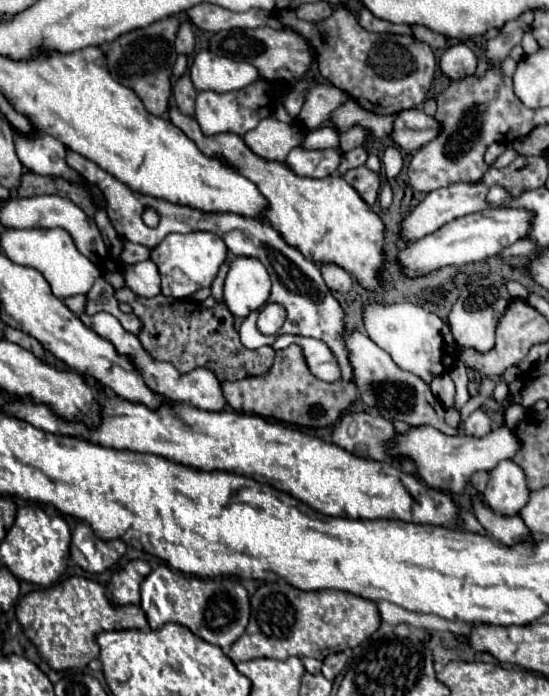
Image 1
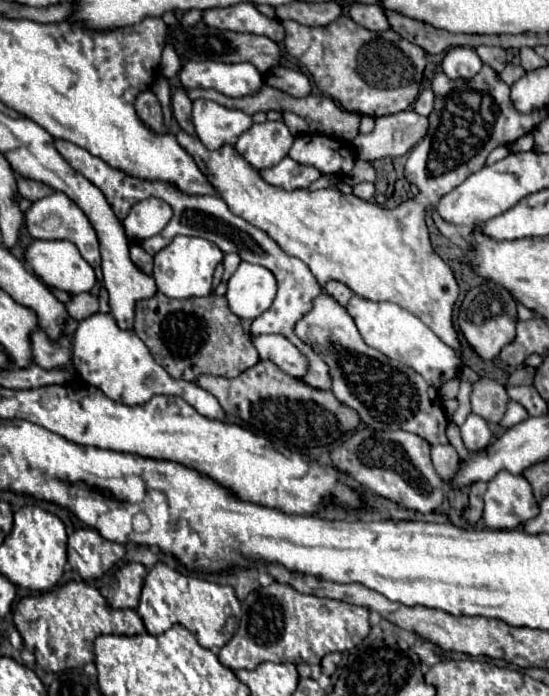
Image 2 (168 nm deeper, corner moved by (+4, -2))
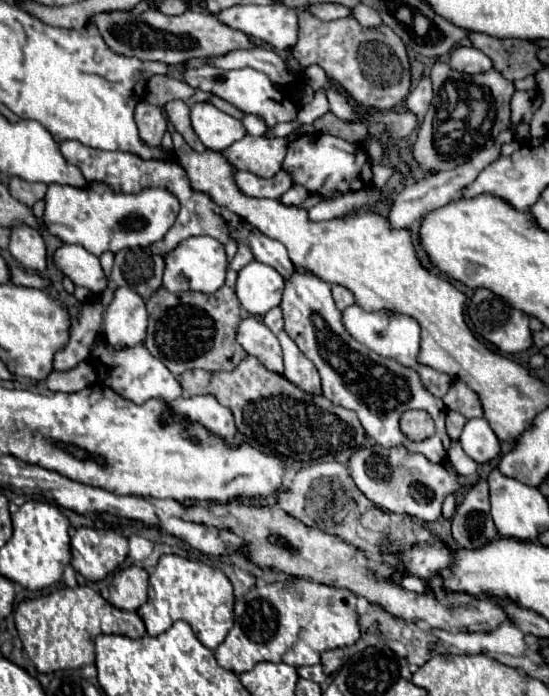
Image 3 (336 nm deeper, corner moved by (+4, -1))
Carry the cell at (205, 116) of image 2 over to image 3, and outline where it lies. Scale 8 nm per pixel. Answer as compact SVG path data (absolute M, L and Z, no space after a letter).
M195 103L191 107L191 125L201 143L219 153L247 133L239 119L219 111L211 103Z

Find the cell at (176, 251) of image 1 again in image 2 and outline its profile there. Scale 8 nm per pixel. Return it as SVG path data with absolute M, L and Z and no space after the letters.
M175 236L163 250L155 254L153 278L157 290L169 298L191 298L191 296L209 296L211 294L211 280L215 266L223 260L223 252L219 246L205 238L191 238L191 236Z

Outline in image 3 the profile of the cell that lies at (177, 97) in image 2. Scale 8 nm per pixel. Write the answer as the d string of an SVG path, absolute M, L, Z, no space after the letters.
M169 101L163 105L165 115L169 117L171 125L183 135L183 139L187 141L187 145L193 151L205 151L205 145L199 141L199 137L195 135L193 127L191 127L191 119L189 119L189 107L183 101Z

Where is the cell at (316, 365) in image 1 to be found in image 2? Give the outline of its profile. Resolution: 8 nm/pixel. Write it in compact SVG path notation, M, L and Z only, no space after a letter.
M263 334L259 338L253 338L253 346L257 348L261 360L275 362L289 376L303 378L303 374L307 372L309 362L303 352L299 352L295 344L287 342L287 338L279 334Z

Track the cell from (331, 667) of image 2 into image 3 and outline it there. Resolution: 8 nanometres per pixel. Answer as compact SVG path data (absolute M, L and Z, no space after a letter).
M341 649L325 651L325 653L321 655L321 665L327 675L331 675L331 673L337 671L342 666L342 661L343 651L341 651Z

